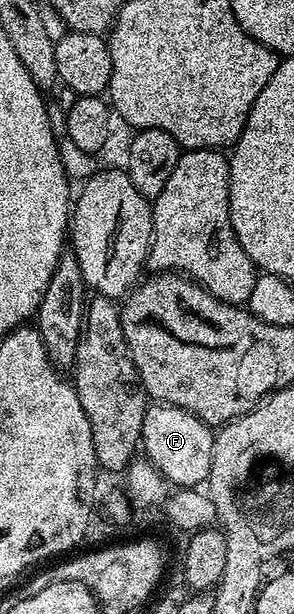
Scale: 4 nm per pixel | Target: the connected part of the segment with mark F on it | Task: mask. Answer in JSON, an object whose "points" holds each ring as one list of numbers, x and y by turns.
{"points":[[148,405,143,421,141,450,146,461,159,467,160,474,175,488,199,488,206,483,213,464,216,431,180,406]]}

